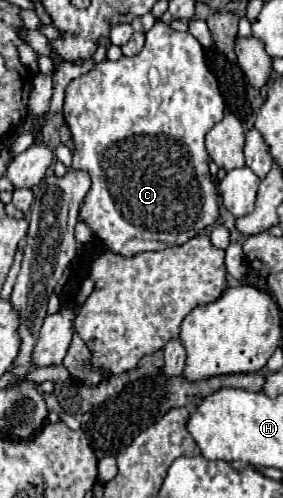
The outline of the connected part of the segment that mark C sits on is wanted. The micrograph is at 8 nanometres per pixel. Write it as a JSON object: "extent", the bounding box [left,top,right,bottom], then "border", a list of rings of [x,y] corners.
{"extent":[64,21,224,257],"border":[[[156,21],[144,35],[146,43],[138,55],[96,63],[92,71],[68,85],[64,101],[64,119],[74,137],[72,167],[84,169],[92,177],[92,189],[78,219],[90,225],[106,249],[124,257],[160,249],[160,245],[182,245],[220,217],[204,147],[206,133],[224,117],[218,81],[208,69],[202,45],[190,33],[174,31],[164,21]]]}

